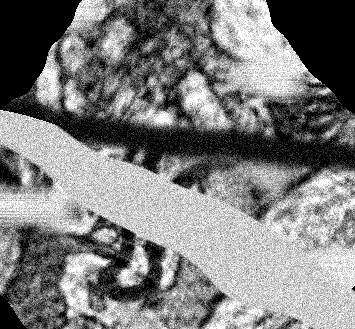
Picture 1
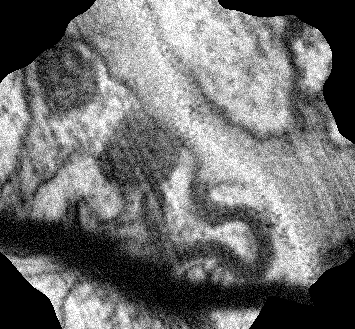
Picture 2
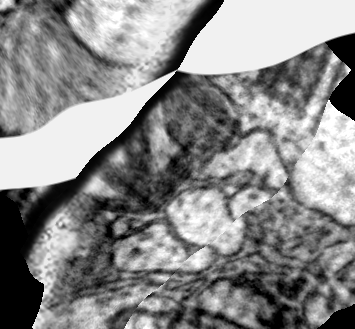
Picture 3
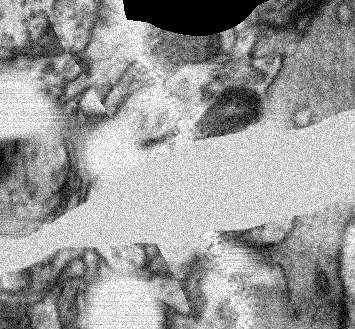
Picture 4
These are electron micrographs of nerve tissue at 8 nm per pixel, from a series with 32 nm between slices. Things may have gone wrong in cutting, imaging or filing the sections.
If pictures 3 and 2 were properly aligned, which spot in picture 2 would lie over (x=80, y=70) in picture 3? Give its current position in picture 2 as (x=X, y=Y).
(x=271, y=157)

